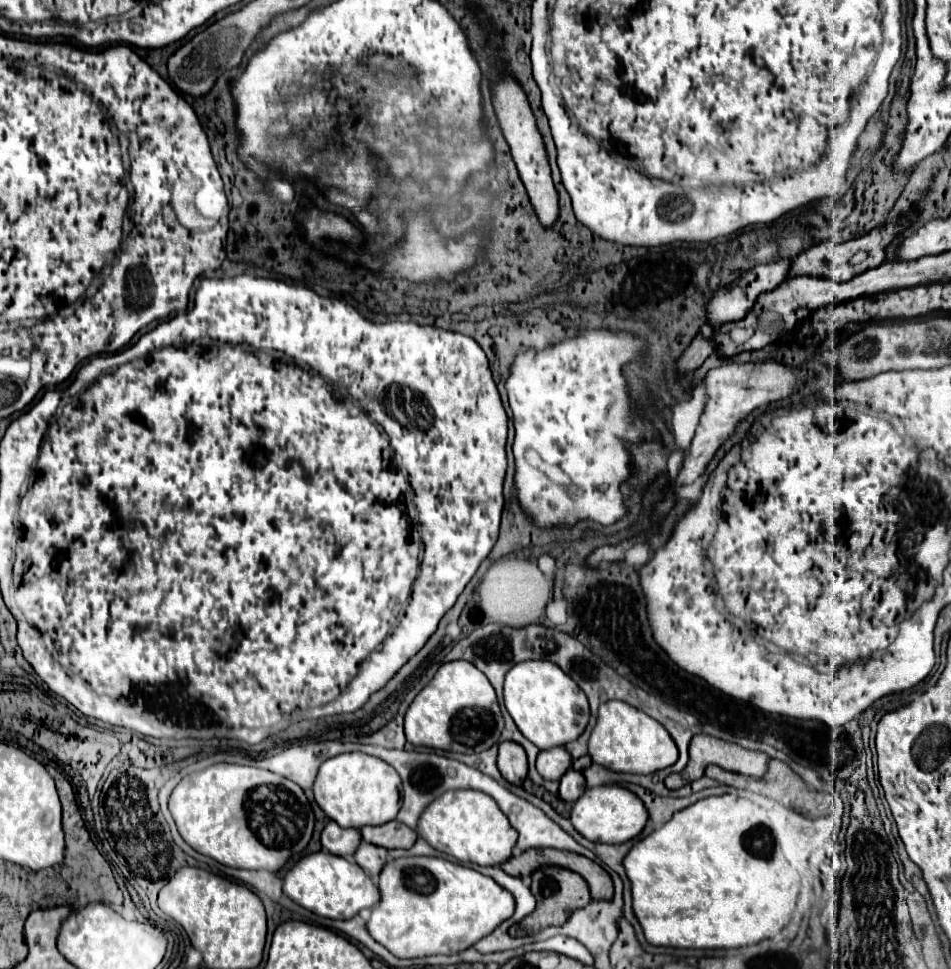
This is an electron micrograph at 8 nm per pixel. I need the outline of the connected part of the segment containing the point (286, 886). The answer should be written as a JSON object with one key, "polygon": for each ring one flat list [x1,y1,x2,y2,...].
{"polygon":[[317,851,303,857,287,875,283,883,283,893,297,905,309,909,315,915,329,919,351,919,361,909,373,907,379,901,379,889,371,877,357,865,349,863,339,855,327,851]]}

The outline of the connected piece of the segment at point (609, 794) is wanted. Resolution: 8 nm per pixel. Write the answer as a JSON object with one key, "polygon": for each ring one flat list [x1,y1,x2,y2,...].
{"polygon":[[601,785,601,787,587,789,583,797,575,801,571,811,571,823,589,841,625,843,643,831,647,823,647,809,635,793,617,785]]}

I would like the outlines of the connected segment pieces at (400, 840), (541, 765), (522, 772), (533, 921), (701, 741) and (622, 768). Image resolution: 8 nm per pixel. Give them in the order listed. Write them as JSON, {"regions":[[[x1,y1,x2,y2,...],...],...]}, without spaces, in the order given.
{"regions":[[[389,821,377,827,363,827,361,835,367,843,385,847,385,849,411,849,417,841,417,833,401,821]],[[551,747,551,749,539,751,537,755,537,771,541,773,541,777,551,781,559,781,561,775,567,769,571,769,571,763,573,763,573,757,565,747]],[[503,741,499,743,499,757,497,757,497,767,501,775,513,783,521,785,527,777,527,755,525,749,513,741]],[[541,867,537,869,533,875,531,875,533,883,531,883,531,891,537,899,537,907,531,915,527,915,523,921,521,921,521,927,527,931,527,933,537,933,539,929,543,927,549,927,549,925,561,925,567,921,567,917,587,905,591,901,591,895,589,895,589,887,585,883,585,879,569,869,563,869,563,867]],[[699,733,693,737,689,745,689,763,681,771,685,783,699,779,707,765,715,763,727,771,749,775,749,777,763,777,767,771,769,757,761,751,747,751,741,745]],[[607,701,599,707,597,723,589,737,589,757,593,763,619,773,655,773,673,765,679,757,675,741,669,737,659,721,653,721,641,709,621,701]]]}

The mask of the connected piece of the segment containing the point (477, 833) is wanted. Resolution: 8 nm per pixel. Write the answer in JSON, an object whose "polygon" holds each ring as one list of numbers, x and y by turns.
{"polygon":[[453,789,437,797,421,815,417,833,437,851,443,851,463,863,501,865,505,863,517,843,517,831,511,827,499,805,483,791]]}

